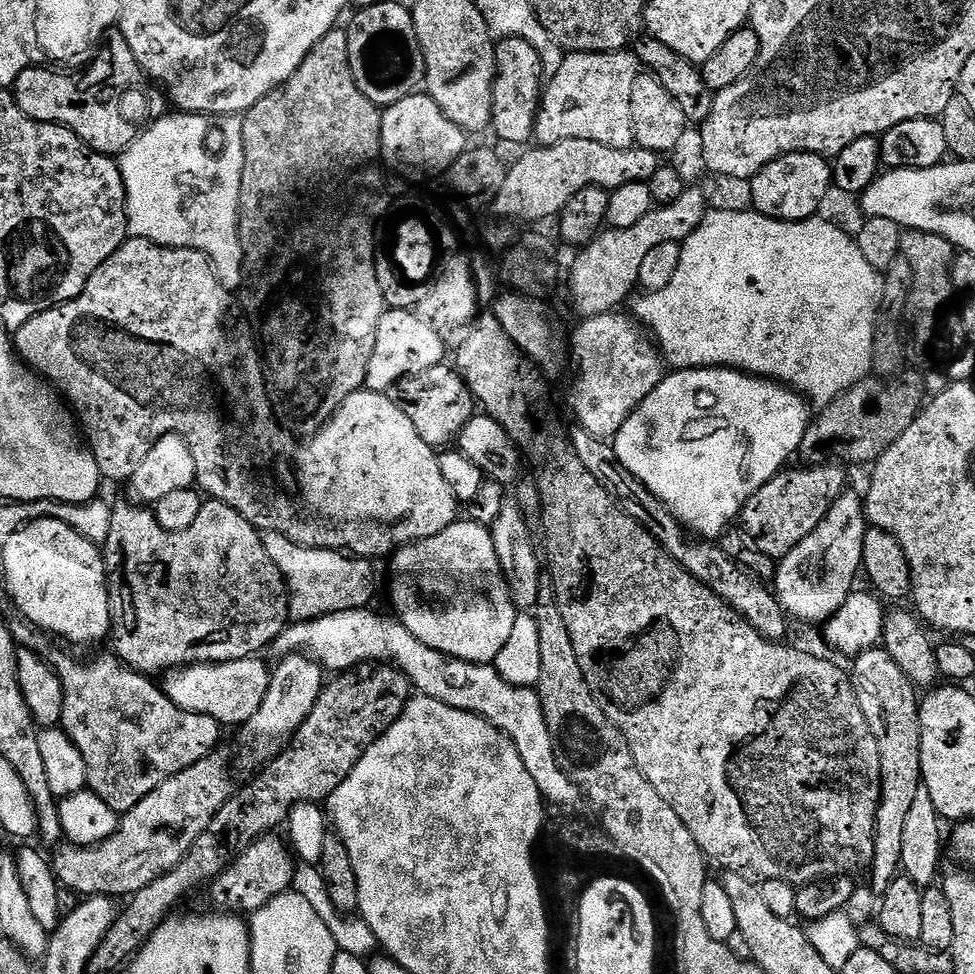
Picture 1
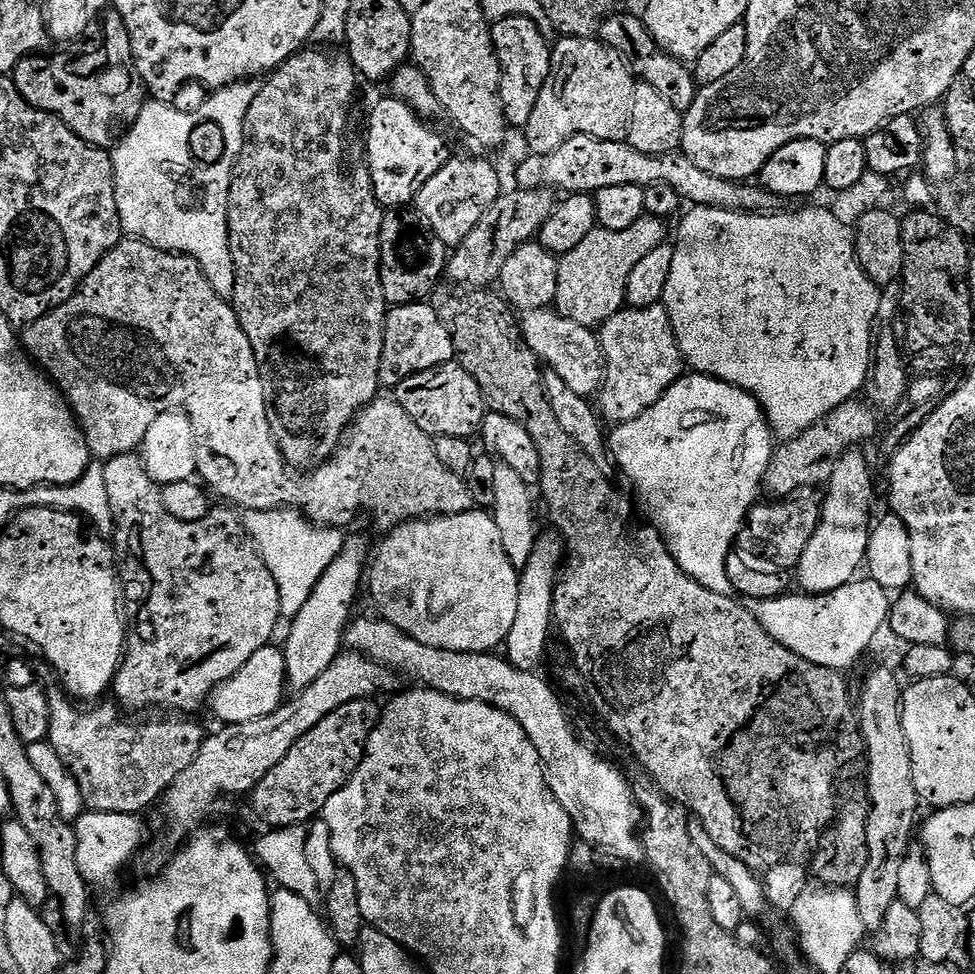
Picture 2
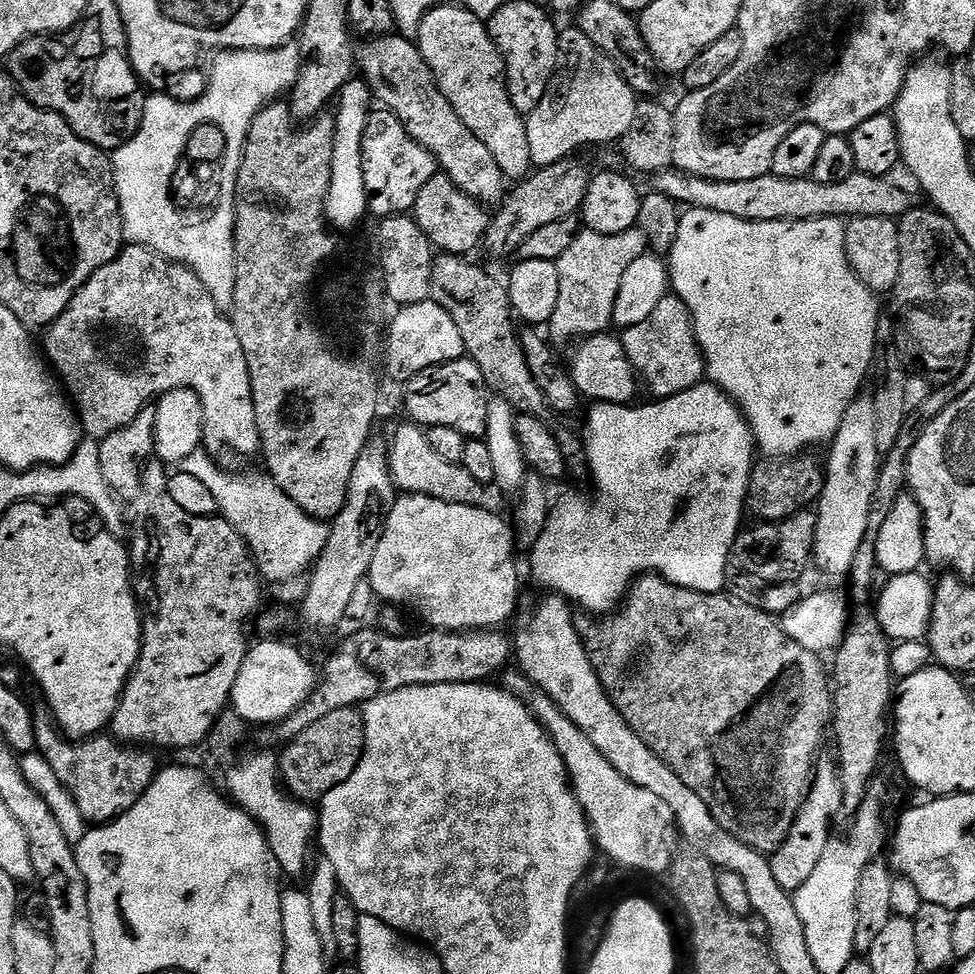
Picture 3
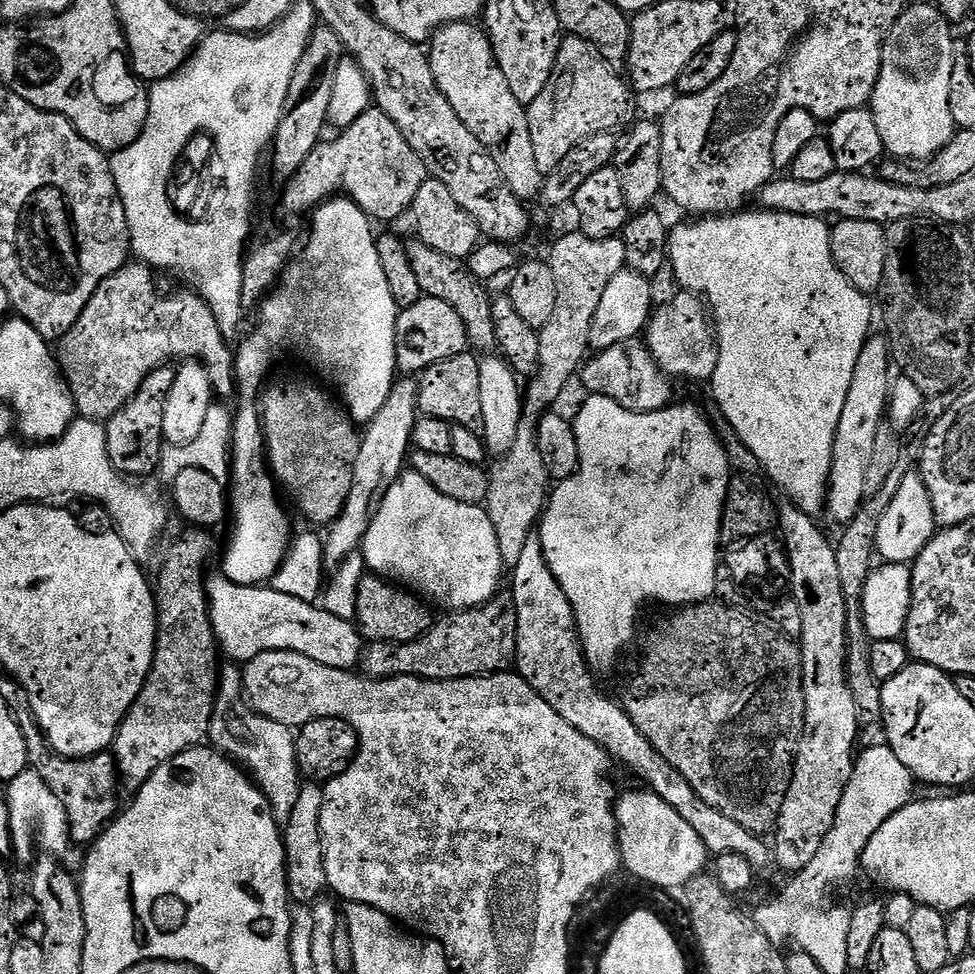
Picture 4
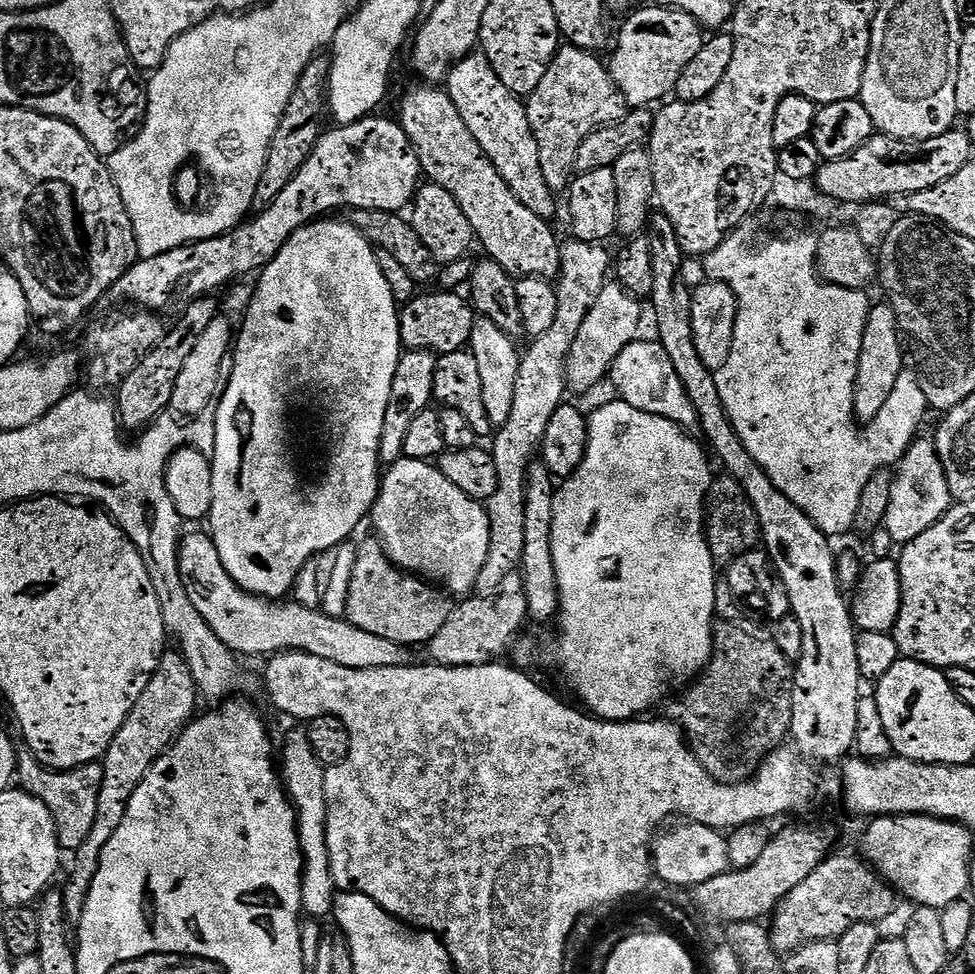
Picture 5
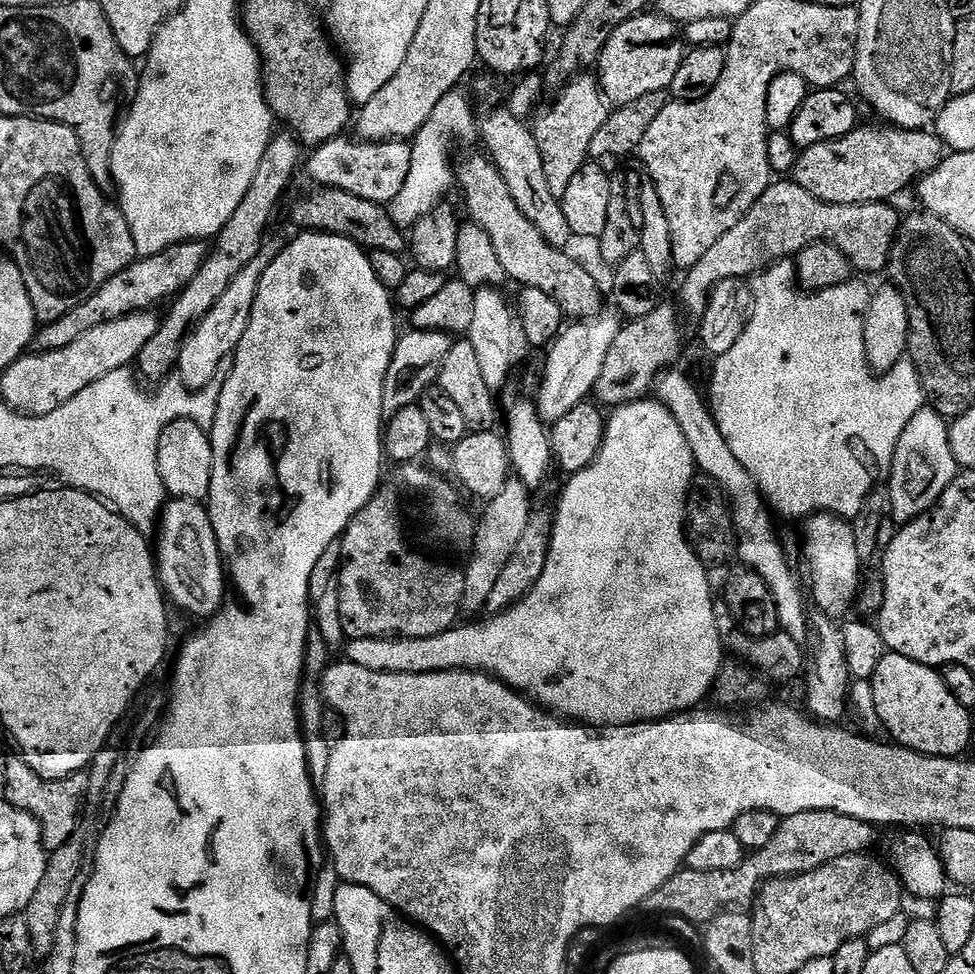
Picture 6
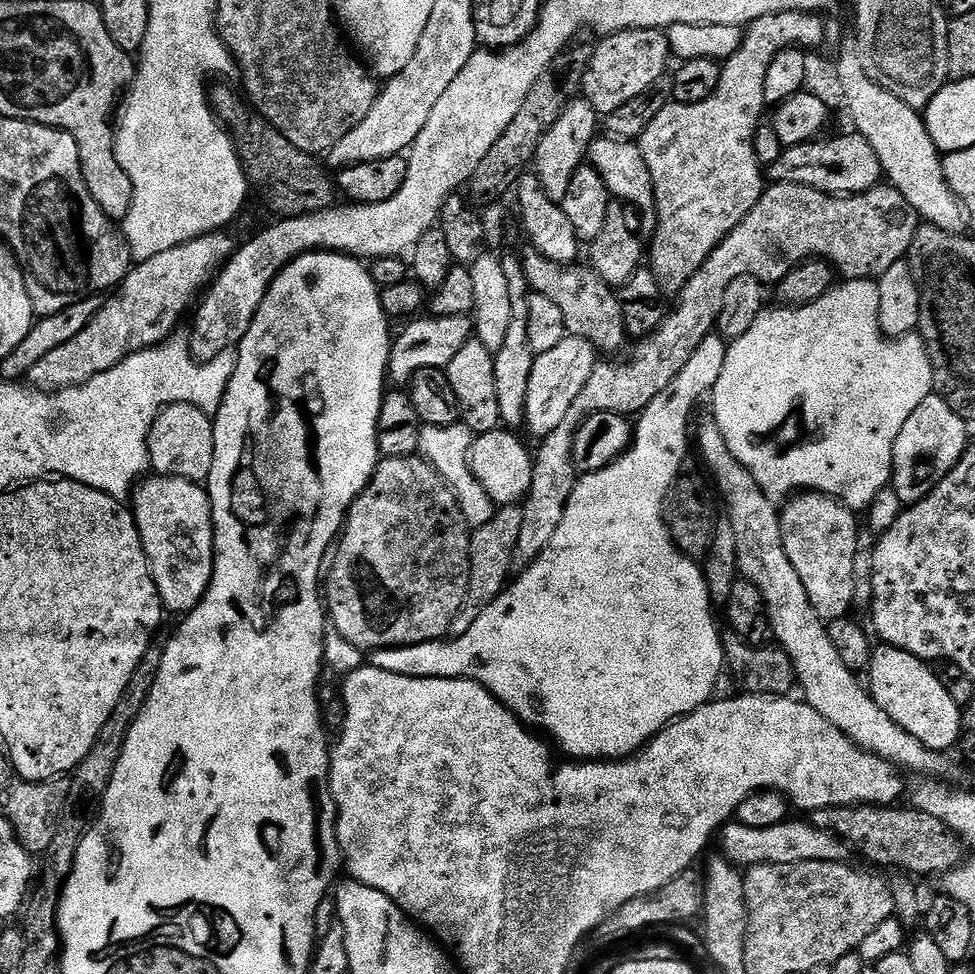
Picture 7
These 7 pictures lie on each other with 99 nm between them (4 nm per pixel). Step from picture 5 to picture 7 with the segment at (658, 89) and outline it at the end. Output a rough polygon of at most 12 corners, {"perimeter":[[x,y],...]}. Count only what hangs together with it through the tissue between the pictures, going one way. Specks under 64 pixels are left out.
{"perimeter":[[659,28],[592,48],[582,87],[597,114],[637,100],[669,71]]}

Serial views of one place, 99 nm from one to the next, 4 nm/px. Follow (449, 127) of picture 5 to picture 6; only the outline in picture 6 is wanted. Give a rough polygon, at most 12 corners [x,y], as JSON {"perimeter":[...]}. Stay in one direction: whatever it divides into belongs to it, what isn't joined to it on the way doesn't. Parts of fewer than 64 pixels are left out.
{"perimeter":[[487,155],[454,180],[511,283],[573,321],[601,311],[596,280],[518,210]]}

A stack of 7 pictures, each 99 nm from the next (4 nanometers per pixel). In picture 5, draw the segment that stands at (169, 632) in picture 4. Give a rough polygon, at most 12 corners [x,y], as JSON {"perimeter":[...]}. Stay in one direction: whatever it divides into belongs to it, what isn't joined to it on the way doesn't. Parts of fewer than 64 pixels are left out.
{"perimeter":[[165,651],[102,757],[98,814],[74,850],[64,917],[79,925],[102,850],[150,766],[197,715]]}

